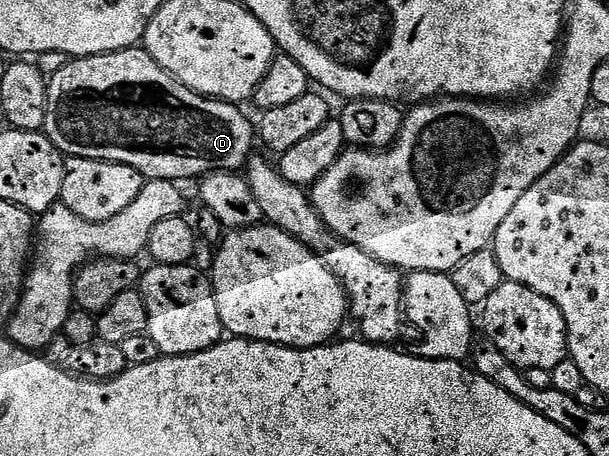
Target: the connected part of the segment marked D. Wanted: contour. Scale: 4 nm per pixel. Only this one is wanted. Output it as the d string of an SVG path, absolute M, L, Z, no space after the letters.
M143 48L115 50L109 54L71 59L62 72L48 78L48 107L43 133L67 157L126 164L145 179L161 178L179 183L180 178L200 180L216 170L236 172L247 167L254 154L256 130L253 119L251 122L240 110L243 109L239 105L195 94L170 72L163 70Z

